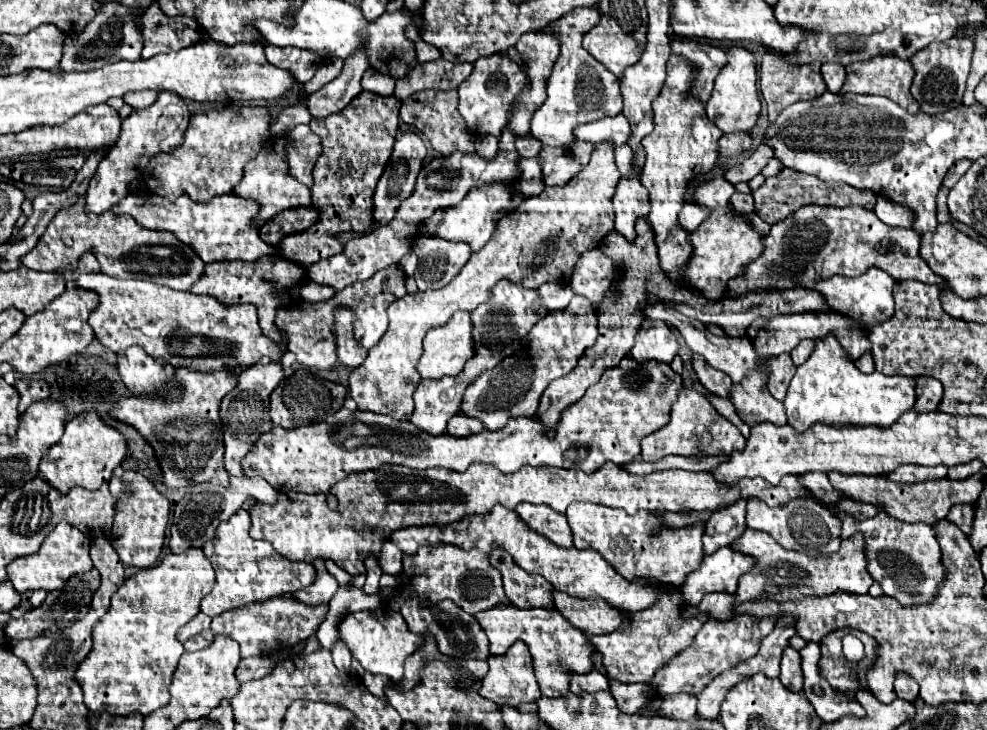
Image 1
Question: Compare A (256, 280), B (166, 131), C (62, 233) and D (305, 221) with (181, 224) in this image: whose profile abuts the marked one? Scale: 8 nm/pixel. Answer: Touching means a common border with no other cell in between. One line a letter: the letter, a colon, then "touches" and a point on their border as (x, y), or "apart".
A: touches (241, 259)
B: touches (119, 201)
C: touches (161, 230)
D: touches (265, 241)

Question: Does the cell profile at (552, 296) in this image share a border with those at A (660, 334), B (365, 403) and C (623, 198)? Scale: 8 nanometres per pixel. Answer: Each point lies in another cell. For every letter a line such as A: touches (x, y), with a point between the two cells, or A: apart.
A: apart
B: touches (552, 283)
C: apart

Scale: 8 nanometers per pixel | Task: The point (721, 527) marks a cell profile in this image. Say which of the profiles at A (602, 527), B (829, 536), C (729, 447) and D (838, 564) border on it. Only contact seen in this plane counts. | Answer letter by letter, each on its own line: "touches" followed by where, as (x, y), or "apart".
A: touches (702, 538)
B: touches (745, 513)
C: apart
D: touches (739, 537)

